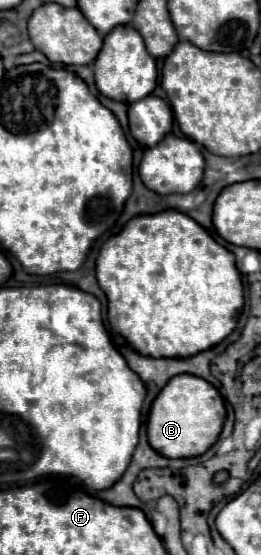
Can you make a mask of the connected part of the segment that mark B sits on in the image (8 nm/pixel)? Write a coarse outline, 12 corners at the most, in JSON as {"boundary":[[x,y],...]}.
{"boundary":[[179,374],[147,436],[167,458],[205,454],[225,422],[219,391]]}

